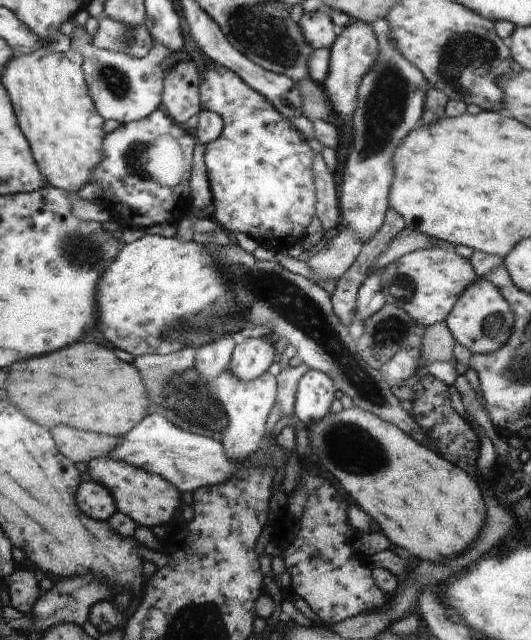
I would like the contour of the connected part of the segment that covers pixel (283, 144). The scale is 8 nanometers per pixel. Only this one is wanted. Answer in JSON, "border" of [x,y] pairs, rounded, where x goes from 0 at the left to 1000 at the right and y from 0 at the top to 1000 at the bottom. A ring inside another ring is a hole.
{"border":[[[397,95],[379,100],[375,108],[379,172],[399,172],[420,188],[418,209],[403,222],[386,227],[384,239],[397,316],[403,319],[397,341],[431,367],[460,363],[478,372],[488,384],[497,384],[514,395],[527,391],[559,394],[580,367],[576,356],[595,331],[597,309],[588,269],[593,239],[554,194],[531,181],[505,153],[467,134],[444,113]]]}

